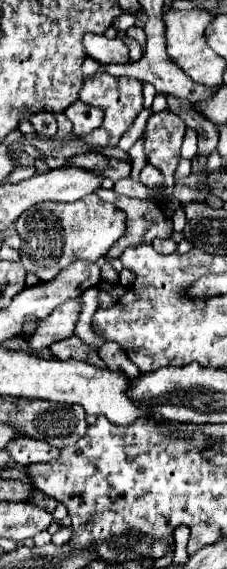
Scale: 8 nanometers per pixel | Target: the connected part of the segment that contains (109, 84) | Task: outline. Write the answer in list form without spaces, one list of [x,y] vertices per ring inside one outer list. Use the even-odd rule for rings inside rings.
[[[100,70],[100,72],[96,72],[94,76],[86,78],[86,82],[84,82],[84,86],[82,86],[82,90],[80,90],[80,100],[104,110],[106,116],[104,116],[102,126],[96,128],[94,132],[86,134],[86,136],[76,136],[76,134],[72,132],[70,120],[68,120],[64,114],[56,114],[56,122],[58,122],[58,134],[56,134],[56,138],[58,138],[58,140],[70,140],[70,136],[72,136],[72,138],[78,138],[78,140],[86,142],[88,146],[96,146],[96,144],[98,144],[98,146],[116,146],[118,140],[122,138],[122,134],[132,126],[132,122],[136,120],[136,116],[138,116],[140,110],[142,110],[142,82],[138,82],[138,80],[134,80],[134,78],[126,78],[126,76],[114,78],[114,76],[110,76],[108,72]]]

